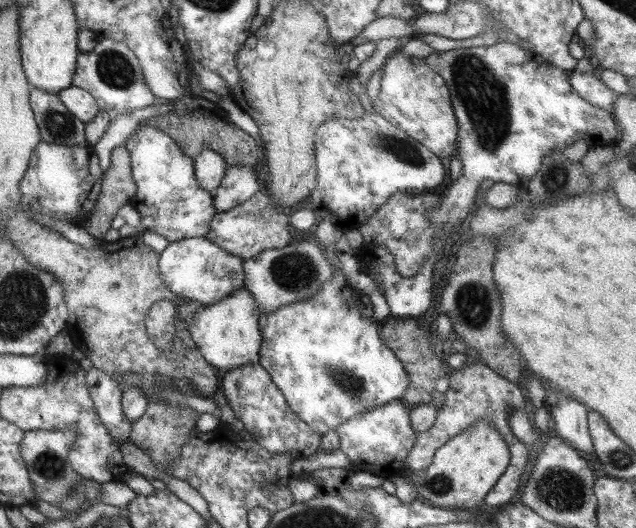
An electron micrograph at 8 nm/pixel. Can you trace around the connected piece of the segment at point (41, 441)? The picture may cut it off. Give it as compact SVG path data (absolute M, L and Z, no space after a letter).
M74 427L67 431L29 431L24 432L20 443L20 452L23 461L27 463L29 477L33 482L35 500L44 500L49 504L59 507L61 500L65 499L67 493L71 493L79 482L85 478L77 475L69 464L69 452L76 440Z

